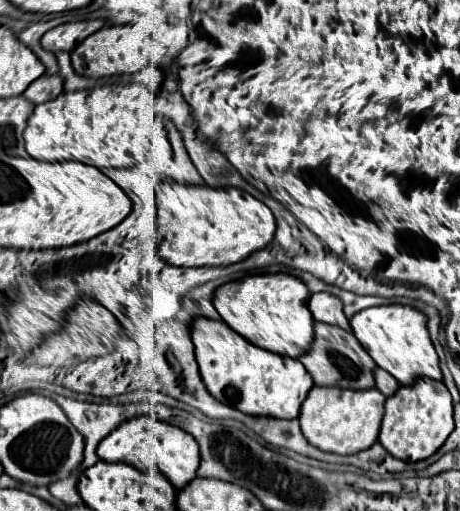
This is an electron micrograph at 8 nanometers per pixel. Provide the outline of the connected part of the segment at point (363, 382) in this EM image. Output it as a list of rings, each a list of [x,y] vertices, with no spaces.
[[[314,322],[314,340],[306,354],[300,356],[300,362],[314,378],[316,386],[338,386],[338,388],[352,388],[364,390],[374,386],[374,368],[376,362],[368,356],[368,352],[360,346],[352,332],[340,330],[338,326],[330,326],[324,322]]]

